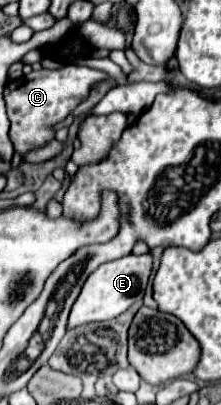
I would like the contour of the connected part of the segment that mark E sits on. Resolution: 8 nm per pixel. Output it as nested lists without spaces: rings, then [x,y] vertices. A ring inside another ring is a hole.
[[[151,253],[145,255],[125,255],[115,261],[99,265],[85,281],[81,295],[77,297],[71,315],[69,315],[69,327],[77,327],[91,321],[109,321],[121,315],[125,309],[129,309],[135,301],[143,299],[149,275],[153,271],[153,257]]]

